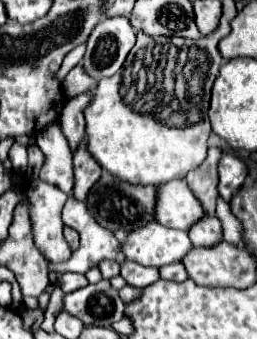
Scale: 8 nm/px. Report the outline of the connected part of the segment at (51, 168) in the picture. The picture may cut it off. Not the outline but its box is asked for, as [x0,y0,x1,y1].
[36,125,74,195]

